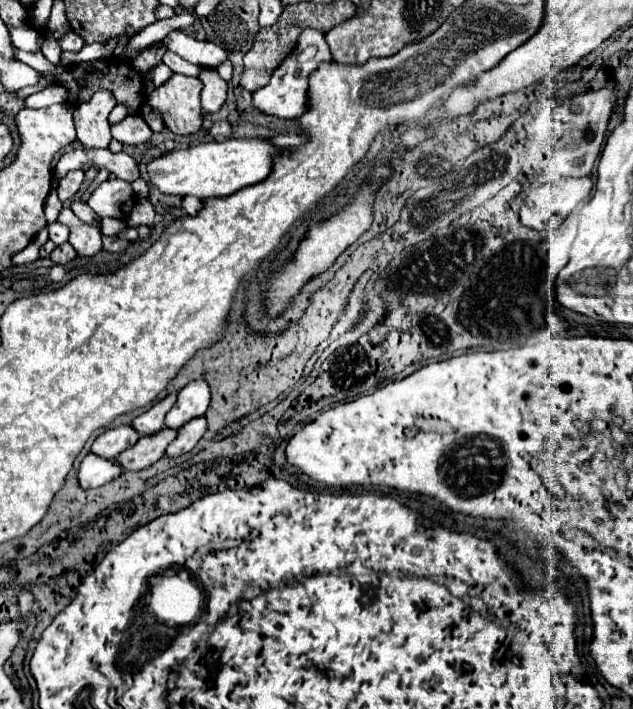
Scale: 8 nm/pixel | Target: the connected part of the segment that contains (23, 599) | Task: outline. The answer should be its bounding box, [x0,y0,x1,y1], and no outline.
[18,590,34,616]

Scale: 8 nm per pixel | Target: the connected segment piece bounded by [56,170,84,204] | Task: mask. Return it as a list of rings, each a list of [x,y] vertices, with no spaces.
[[[72,170],[72,172],[68,172],[68,176],[58,184],[56,192],[58,192],[58,200],[60,200],[62,204],[68,202],[74,194],[78,194],[80,184],[82,184],[82,178],[84,178],[84,172]]]

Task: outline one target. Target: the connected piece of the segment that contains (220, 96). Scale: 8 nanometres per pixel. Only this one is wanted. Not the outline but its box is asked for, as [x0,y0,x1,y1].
[200,68,228,112]

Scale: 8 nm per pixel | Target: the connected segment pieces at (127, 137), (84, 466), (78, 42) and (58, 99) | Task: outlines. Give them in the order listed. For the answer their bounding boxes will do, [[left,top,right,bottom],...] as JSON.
[[112,114,152,144],[78,454,120,490],[58,32,85,52],[24,84,68,108]]

